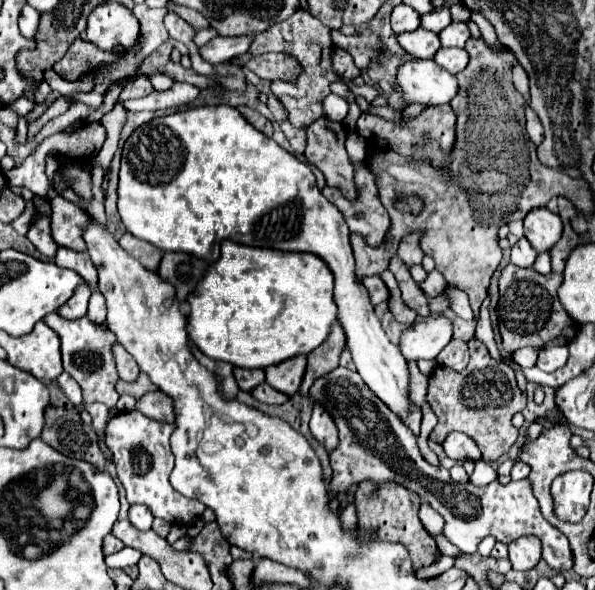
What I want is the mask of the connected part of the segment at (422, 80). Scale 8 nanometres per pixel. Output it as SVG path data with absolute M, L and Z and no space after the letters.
M407 60L397 70L397 88L407 106L421 104L423 108L451 102L457 90L453 74L447 74L433 60Z

